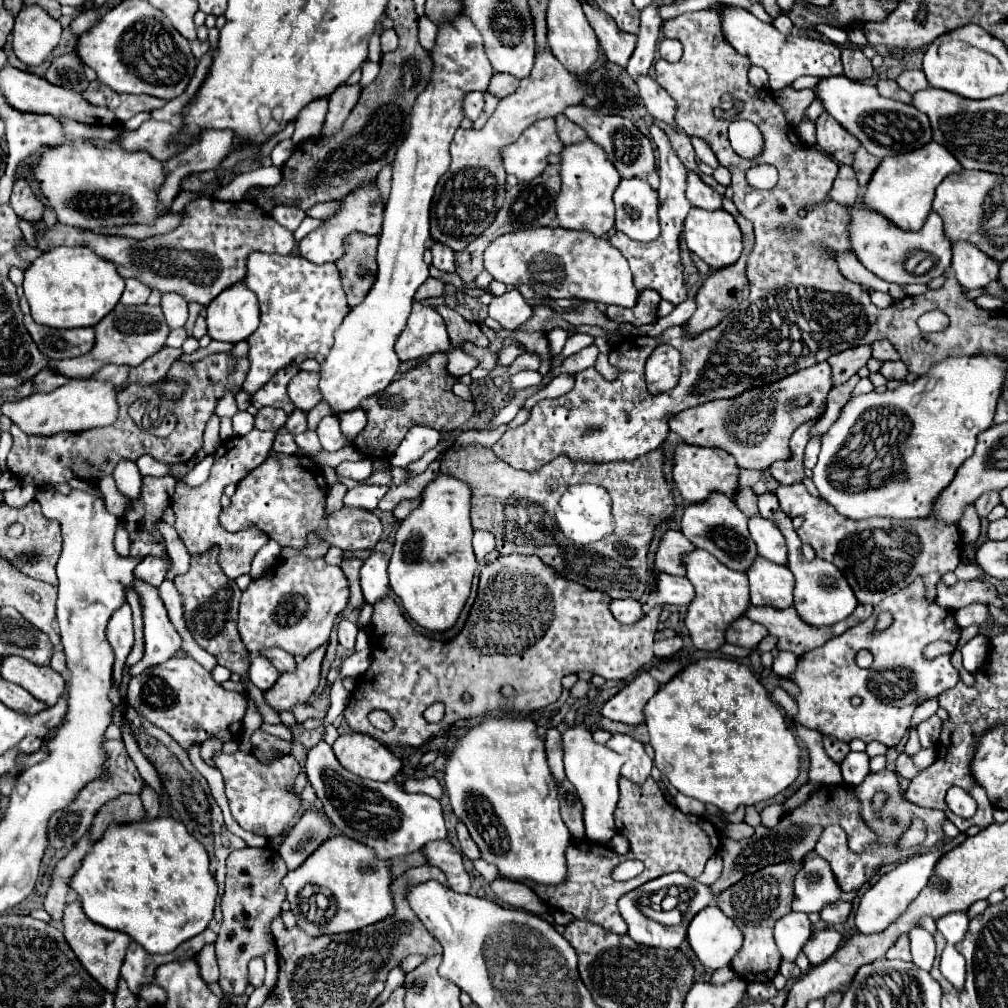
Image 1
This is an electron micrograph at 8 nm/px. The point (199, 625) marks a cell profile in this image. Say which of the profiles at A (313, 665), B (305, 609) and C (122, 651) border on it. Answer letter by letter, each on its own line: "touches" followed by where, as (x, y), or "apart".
A: touches (268, 704)
B: touches (237, 627)
C: apart

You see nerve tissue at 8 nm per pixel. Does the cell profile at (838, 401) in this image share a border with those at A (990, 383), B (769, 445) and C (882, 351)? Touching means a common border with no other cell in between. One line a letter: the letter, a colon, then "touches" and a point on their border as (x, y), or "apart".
A: touches (838, 416)
B: touches (825, 403)
C: apart

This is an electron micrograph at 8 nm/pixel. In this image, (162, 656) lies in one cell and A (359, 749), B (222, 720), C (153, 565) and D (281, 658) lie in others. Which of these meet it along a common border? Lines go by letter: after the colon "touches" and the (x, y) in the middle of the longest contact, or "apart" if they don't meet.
A: apart
B: touches (158, 664)
C: touches (144, 582)
D: apart

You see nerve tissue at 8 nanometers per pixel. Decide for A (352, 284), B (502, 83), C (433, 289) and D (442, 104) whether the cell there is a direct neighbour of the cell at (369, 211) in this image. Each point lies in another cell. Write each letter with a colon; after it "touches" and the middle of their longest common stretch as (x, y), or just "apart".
A: touches (351, 233)
B: apart
C: apart
D: touches (382, 220)

